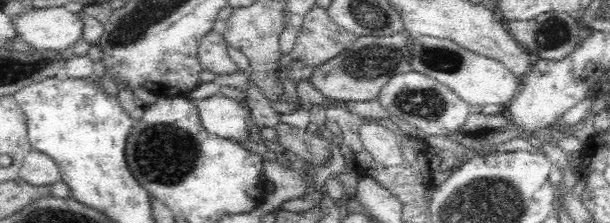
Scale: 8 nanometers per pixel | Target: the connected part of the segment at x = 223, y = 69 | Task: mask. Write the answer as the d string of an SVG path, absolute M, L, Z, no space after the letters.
M219 28L208 30L200 39L198 46L198 59L205 70L216 74L230 74L238 70L238 65L230 59L228 50L230 46L221 35Z

